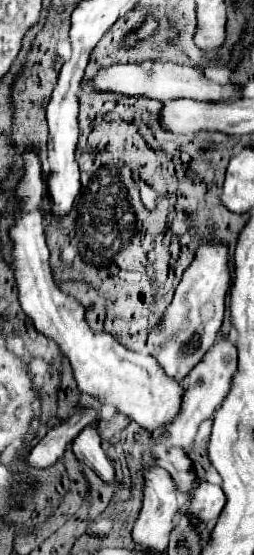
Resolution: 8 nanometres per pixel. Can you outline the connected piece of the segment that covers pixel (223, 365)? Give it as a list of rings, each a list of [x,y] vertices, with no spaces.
[[[226,335],[226,337],[218,337],[218,341],[214,343],[214,347],[208,351],[208,355],[204,355],[200,359],[200,363],[188,373],[186,377],[186,395],[182,401],[182,409],[178,413],[178,417],[172,421],[172,425],[168,427],[166,435],[160,435],[154,447],[154,455],[158,455],[158,463],[160,467],[164,467],[166,471],[170,471],[178,491],[182,493],[190,493],[190,489],[194,487],[194,479],[196,475],[192,473],[192,461],[188,459],[188,447],[196,437],[198,425],[208,419],[214,409],[218,407],[218,403],[228,395],[230,391],[230,377],[234,377],[234,371],[238,371],[238,351],[234,347],[234,337]]]

